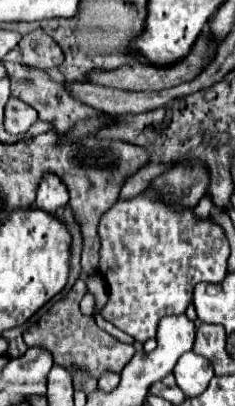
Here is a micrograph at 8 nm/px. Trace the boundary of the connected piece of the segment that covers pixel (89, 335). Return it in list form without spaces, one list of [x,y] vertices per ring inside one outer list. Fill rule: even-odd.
[[[76,280],[72,290],[62,300],[58,300],[34,326],[30,326],[24,332],[24,342],[28,346],[38,346],[38,348],[50,350],[54,356],[54,362],[66,366],[68,370],[72,370],[72,364],[78,364],[80,368],[90,370],[96,378],[104,370],[122,372],[122,368],[130,362],[130,358],[134,356],[136,350],[132,344],[124,344],[124,342],[116,340],[114,336],[110,336],[108,332],[104,332],[102,328],[98,328],[94,318],[86,318],[80,312],[78,304],[84,294],[86,294],[86,284],[82,280]]]

